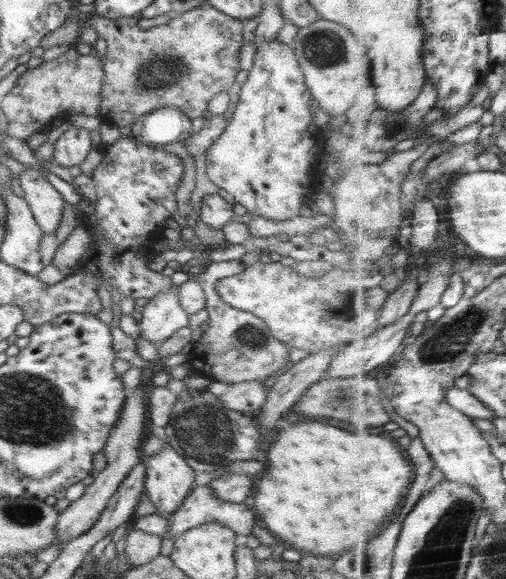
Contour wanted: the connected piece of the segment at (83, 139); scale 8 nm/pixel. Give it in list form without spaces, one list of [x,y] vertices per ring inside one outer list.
[[[77,126],[71,127],[55,140],[52,147],[54,163],[63,167],[81,165],[92,149],[90,131]]]

